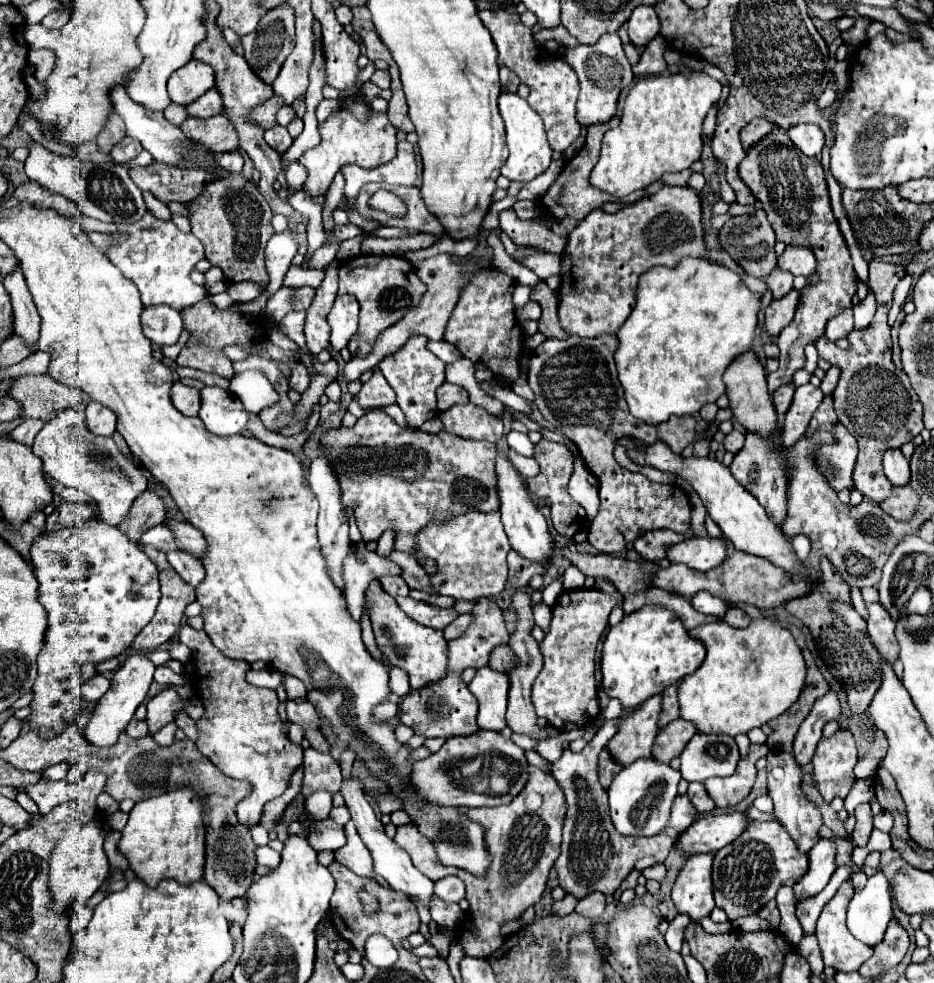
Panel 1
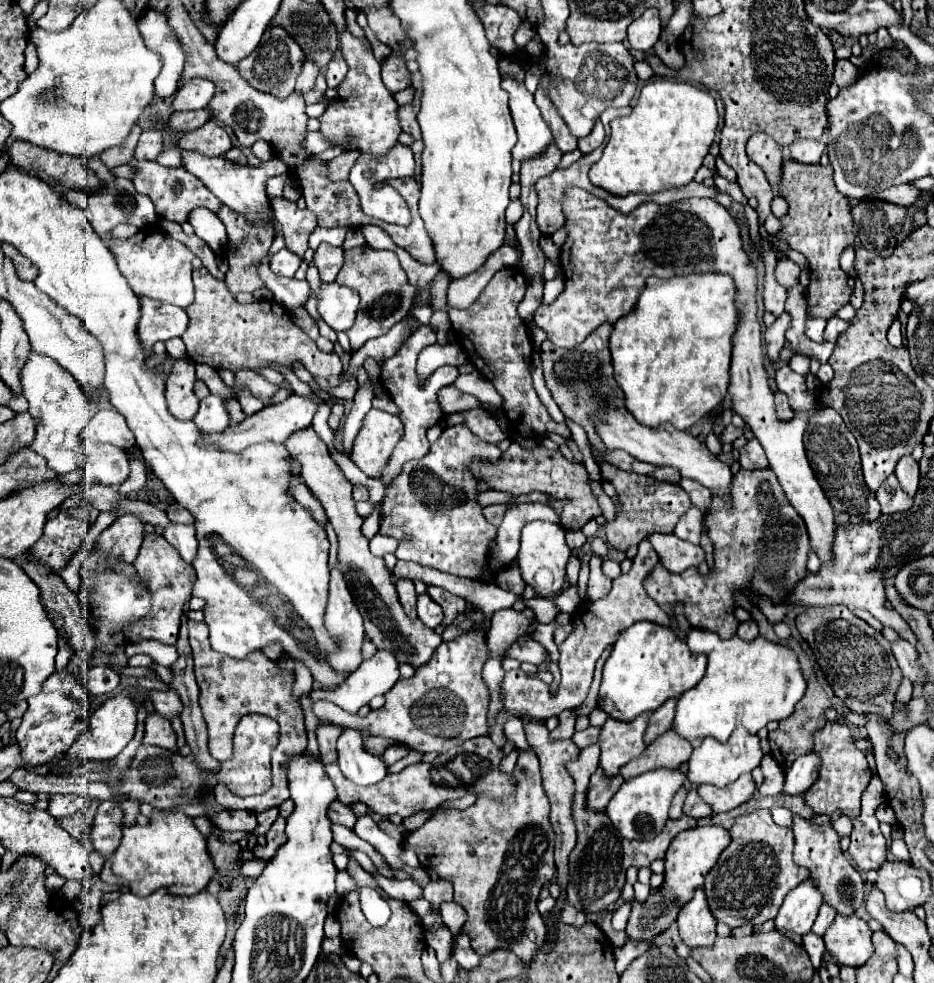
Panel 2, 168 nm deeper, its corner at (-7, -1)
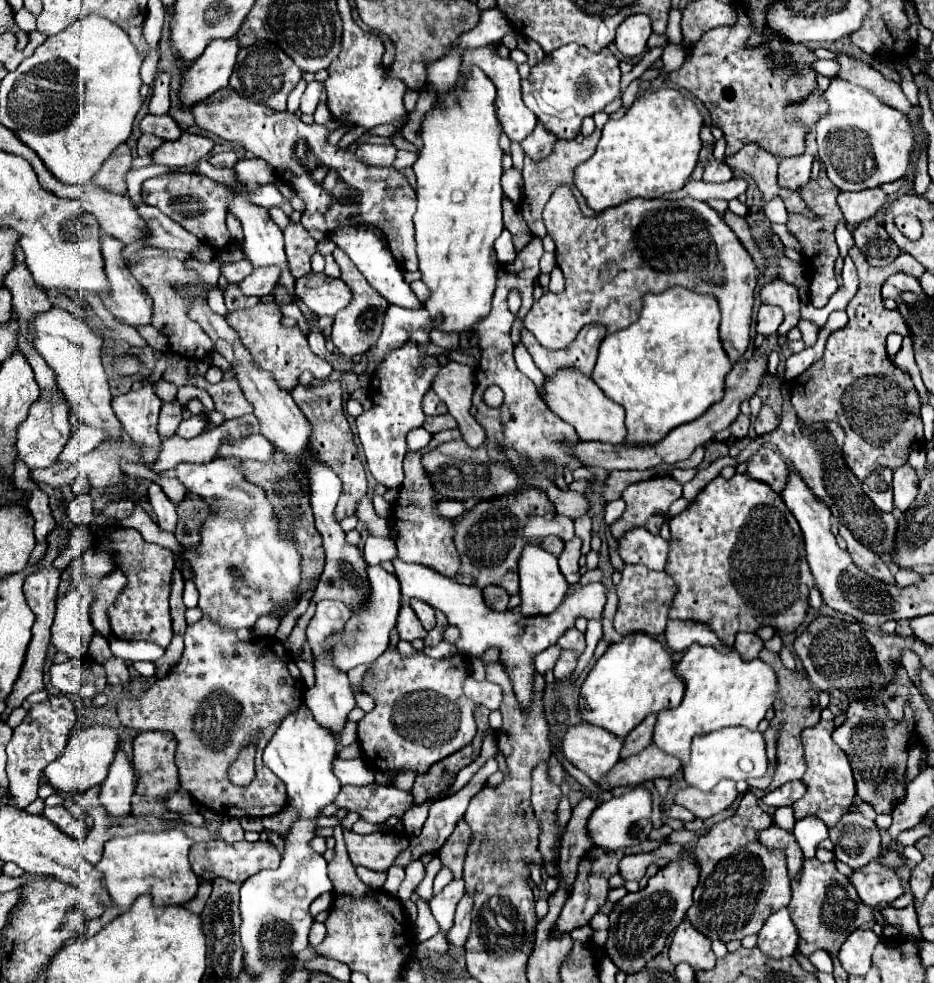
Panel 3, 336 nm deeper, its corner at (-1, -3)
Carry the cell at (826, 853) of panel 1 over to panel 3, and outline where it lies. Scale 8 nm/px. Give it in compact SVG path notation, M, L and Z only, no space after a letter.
M788 906L780 908L778 912L774 912L774 916L770 916L770 920L766 920L762 930L758 932L758 946L762 948L762 952L774 958L790 956L796 952L798 930L790 918Z

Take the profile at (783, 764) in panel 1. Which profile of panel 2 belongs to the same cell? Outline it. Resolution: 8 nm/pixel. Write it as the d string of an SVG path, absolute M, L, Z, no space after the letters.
M794 818L794 862L798 866L808 868L812 882L816 882L816 888L822 892L822 898L828 906L832 906L838 914L854 914L864 904L864 880L860 872L846 860L846 856L840 850L840 842L832 826L818 826L802 818Z

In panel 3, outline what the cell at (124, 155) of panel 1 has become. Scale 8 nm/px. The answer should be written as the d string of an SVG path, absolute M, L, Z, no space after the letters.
M142 134L140 140L138 140L138 156L148 156L152 154L164 140L158 138L158 136L152 136L152 134Z

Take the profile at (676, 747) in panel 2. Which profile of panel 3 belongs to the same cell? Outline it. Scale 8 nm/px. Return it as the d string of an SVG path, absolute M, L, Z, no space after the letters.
M650 744L640 754L622 758L606 774L606 780L598 782L598 786L610 790L614 786L634 786L654 778L670 778L680 770L680 766L682 762L676 756L662 752L656 744Z

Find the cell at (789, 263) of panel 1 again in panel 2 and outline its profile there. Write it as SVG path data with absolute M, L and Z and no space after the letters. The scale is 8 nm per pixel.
M778 260L774 276L776 276L776 282L780 282L780 286L784 286L786 290L790 290L790 286L798 284L800 268L792 260Z

